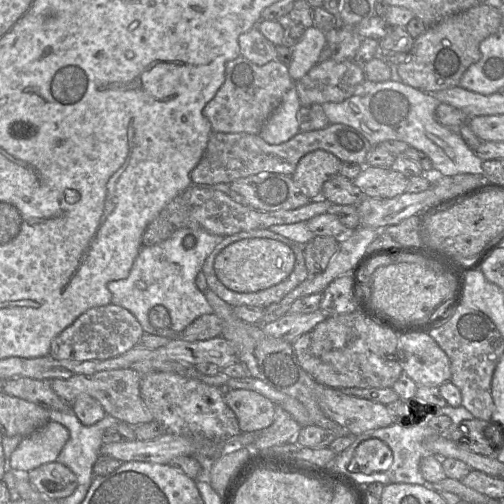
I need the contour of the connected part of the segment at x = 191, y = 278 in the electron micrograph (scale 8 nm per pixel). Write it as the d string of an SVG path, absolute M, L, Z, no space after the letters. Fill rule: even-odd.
M181 228L158 244L142 247L129 276L108 283L112 304L130 311L141 324L144 332L175 339L178 333L195 319L213 313L205 294L196 286L195 277L223 237L225 236L211 234L202 229ZM189 235L195 238L195 245L192 248L186 248L183 244L184 239ZM156 305L162 305L168 310L171 319L169 328L160 330L151 325L149 312Z

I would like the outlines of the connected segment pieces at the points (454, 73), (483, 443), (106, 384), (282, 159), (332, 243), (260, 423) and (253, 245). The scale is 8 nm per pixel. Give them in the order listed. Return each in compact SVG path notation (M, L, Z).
M479 3L429 26L415 38L409 59L397 66L401 82L426 93L458 86L468 67L479 61L480 43L499 31L501 22L502 14L497 8L487 3Z
M474 418L469 421L464 420L457 425L456 429L450 432L450 439L477 454L495 456L495 451L489 449L489 445L492 438L499 442L503 440L500 430L500 428L493 428L493 424L488 421Z
M115 369L97 372L92 375L75 375L66 379L42 380L48 381L52 390L67 404L72 403L79 395L89 395L96 399L106 414L131 426L154 420L152 413L144 405L140 396L142 376L134 369Z
M329 124L326 128L309 132L299 131L288 141L277 145L265 142L258 134L212 131L201 160L190 173L190 179L193 185L216 185L230 184L261 172L291 176L299 160L315 150L330 152L342 162L364 165L371 148L372 145L361 132L345 124Z
M315 236L303 245L305 266L308 275L323 272L340 247L340 239L332 236Z
M230 389L224 400L235 413L241 432L260 431L274 421L275 404L255 391Z
M249 238L226 246L214 260L217 278L235 292L255 292L285 280L293 271L295 255L285 243L270 238Z

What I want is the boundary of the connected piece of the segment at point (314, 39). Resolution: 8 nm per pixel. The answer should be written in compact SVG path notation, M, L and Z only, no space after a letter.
M314 26L305 29L302 38L292 49L292 60L288 65L289 74L295 82L319 62L321 51L326 45L325 32Z

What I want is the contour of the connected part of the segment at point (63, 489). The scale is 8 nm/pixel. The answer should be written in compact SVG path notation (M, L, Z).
M59 462L42 464L28 471L30 483L43 495L58 501L71 495L77 488L77 477Z

